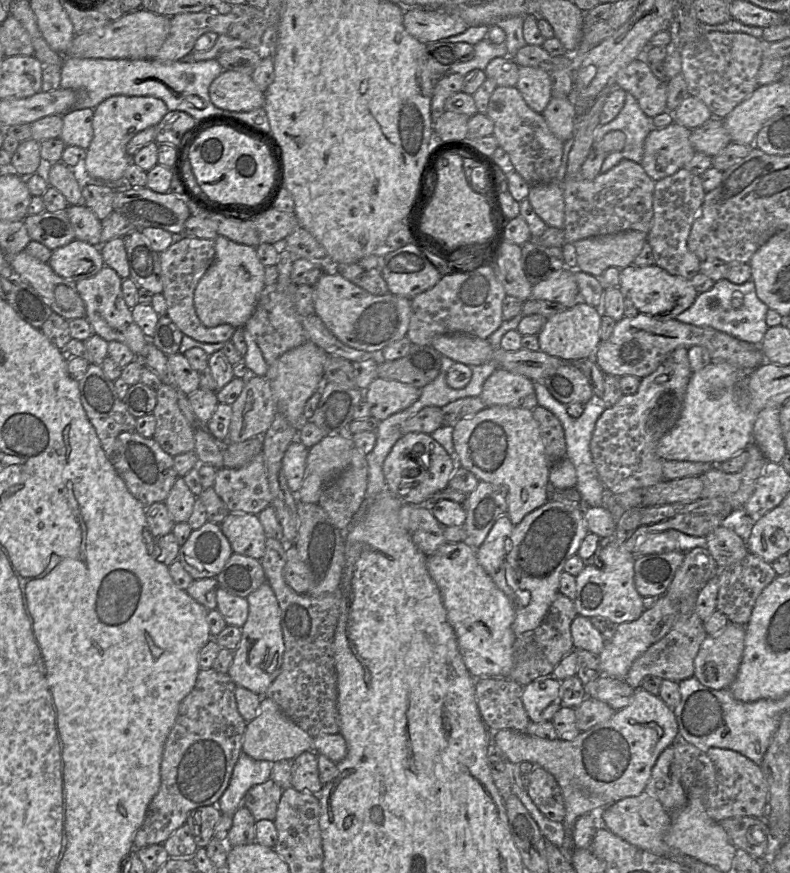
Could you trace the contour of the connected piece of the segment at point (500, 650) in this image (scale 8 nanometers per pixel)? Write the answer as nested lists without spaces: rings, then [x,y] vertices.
[[[446,542],[427,556],[427,568],[440,590],[447,619],[455,632],[464,664],[470,674],[475,679],[508,678],[517,638],[512,627],[515,609],[510,599],[479,564],[476,549],[465,542]]]

